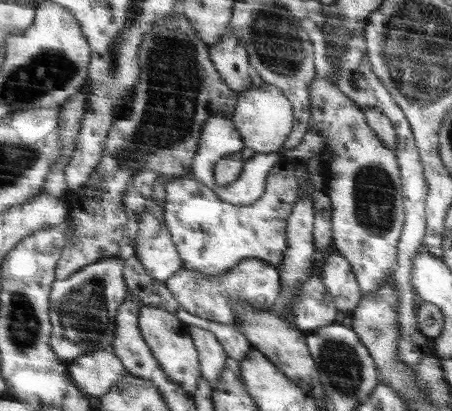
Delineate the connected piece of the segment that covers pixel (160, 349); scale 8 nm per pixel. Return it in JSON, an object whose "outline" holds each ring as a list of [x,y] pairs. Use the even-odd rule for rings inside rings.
{"outline":[[[151,304],[139,309],[138,324],[141,326],[145,341],[153,350],[158,363],[162,365],[163,372],[173,384],[178,384],[187,394],[193,395],[198,388],[201,371],[201,360],[199,360],[193,336],[191,336],[190,325],[185,324],[175,313],[168,309],[159,308]]]}

